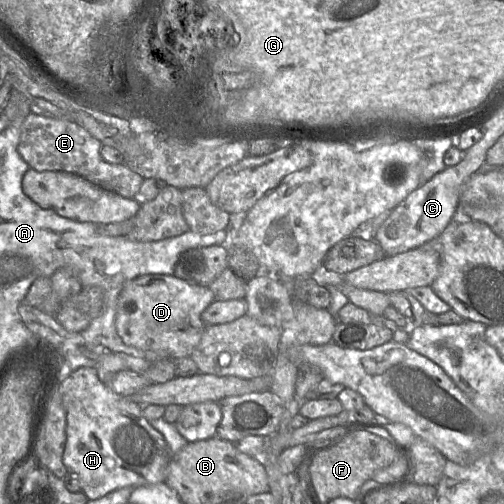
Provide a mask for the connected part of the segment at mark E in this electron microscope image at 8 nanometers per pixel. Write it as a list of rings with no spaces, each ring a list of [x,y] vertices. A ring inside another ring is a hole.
[[[30,113],[24,120],[18,152],[30,168],[37,171],[58,171],[76,174],[105,190],[125,198],[138,199],[144,178],[124,164],[111,164],[101,156],[102,144],[80,125]]]

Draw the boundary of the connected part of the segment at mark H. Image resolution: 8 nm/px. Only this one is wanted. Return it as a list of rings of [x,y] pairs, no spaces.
[[[91,367],[61,373],[58,388],[66,411],[66,443],[62,462],[69,474],[77,476],[81,492],[89,500],[99,499],[124,487],[137,488],[165,482],[166,468],[173,455],[163,435],[143,417],[142,405],[115,393],[102,383],[96,369]]]

